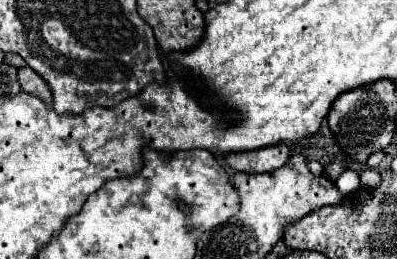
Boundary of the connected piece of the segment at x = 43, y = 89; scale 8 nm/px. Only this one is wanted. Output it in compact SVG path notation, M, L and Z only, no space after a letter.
M30 67L18 69L18 83L20 83L22 91L42 99L44 103L48 103L48 107L52 107L52 93L50 93L48 85L42 81L42 77L34 69L30 69Z

